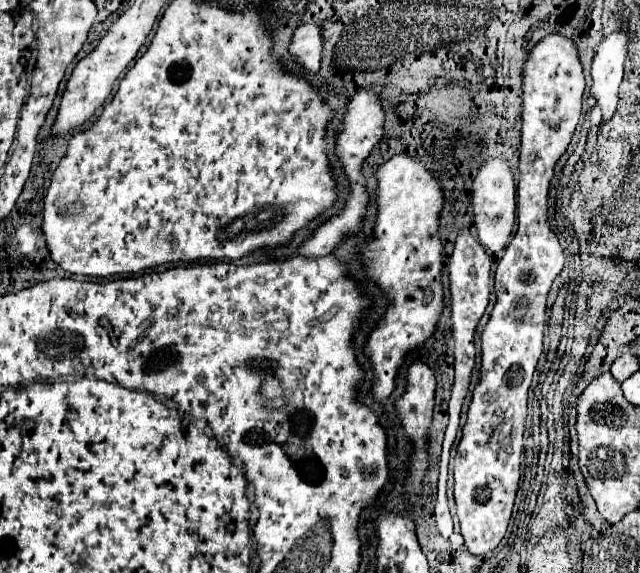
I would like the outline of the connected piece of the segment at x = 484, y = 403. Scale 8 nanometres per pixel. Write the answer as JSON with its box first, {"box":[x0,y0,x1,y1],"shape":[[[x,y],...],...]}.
{"box":[455,32,585,554],"shape":[[[553,32],[531,48],[523,68],[523,130],[519,148],[519,186],[517,186],[517,232],[505,248],[503,258],[495,270],[495,294],[497,302],[489,316],[485,330],[481,332],[481,372],[479,382],[473,390],[471,404],[467,410],[467,424],[463,438],[457,446],[455,456],[455,504],[465,548],[471,554],[487,554],[497,548],[503,540],[513,512],[516,498],[523,450],[523,426],[527,416],[527,394],[533,378],[533,370],[541,356],[543,326],[545,326],[545,304],[549,286],[563,268],[563,250],[557,236],[551,232],[547,222],[547,192],[553,178],[553,168],[559,156],[567,150],[575,126],[581,116],[581,100],[585,92],[585,74],[579,62],[579,48],[573,38],[561,32]]]}

